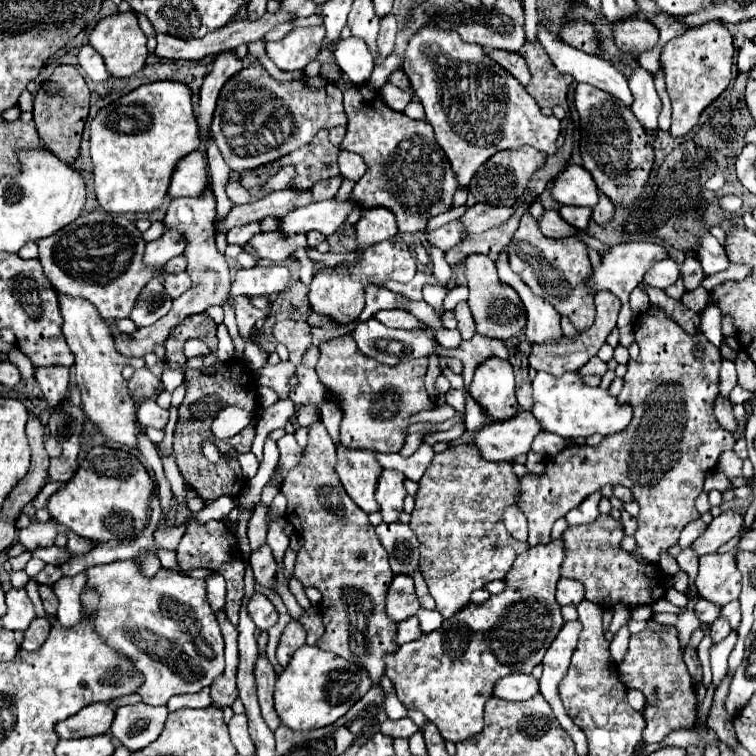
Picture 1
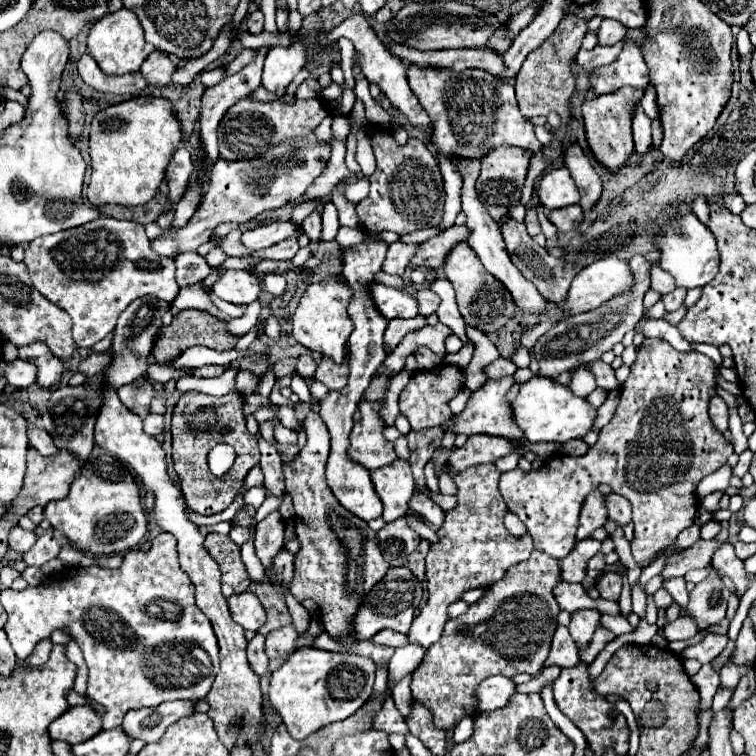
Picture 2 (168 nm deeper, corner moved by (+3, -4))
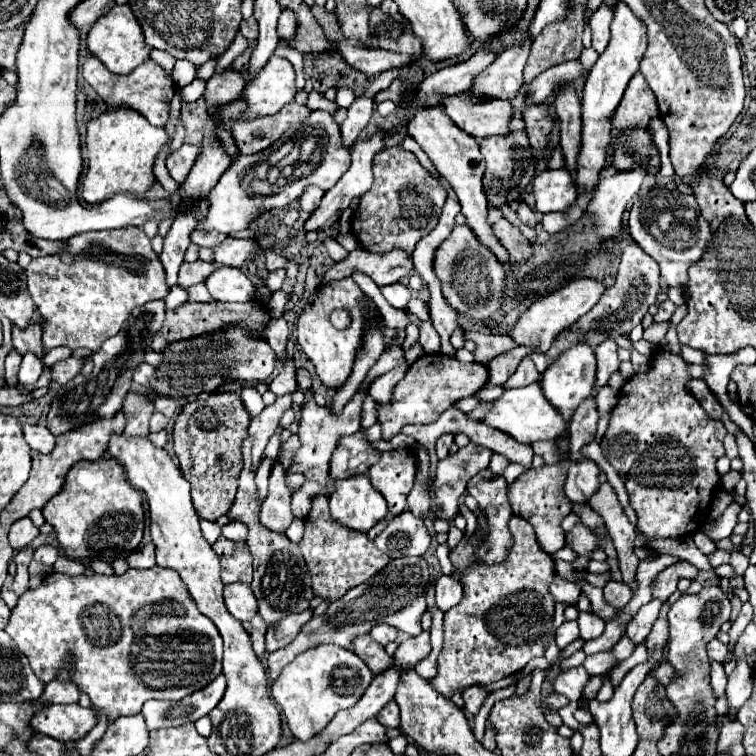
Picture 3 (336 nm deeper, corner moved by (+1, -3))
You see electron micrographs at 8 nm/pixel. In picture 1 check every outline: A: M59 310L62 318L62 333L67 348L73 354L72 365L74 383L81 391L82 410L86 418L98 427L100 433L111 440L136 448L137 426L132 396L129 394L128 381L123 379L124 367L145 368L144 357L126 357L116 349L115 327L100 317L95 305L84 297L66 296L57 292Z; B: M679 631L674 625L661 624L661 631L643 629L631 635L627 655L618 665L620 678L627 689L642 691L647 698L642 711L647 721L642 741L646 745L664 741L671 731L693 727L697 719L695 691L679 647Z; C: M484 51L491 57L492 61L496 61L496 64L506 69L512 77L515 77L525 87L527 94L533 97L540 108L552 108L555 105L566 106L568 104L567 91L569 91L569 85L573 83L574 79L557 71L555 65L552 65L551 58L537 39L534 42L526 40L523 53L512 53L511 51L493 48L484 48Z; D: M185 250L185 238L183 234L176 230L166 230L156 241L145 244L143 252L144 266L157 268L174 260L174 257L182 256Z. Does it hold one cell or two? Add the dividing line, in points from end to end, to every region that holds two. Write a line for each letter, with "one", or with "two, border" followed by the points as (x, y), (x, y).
A: one
B: one
C: two, border (523, 53), (523, 58), (531, 76), (526, 87)
D: one

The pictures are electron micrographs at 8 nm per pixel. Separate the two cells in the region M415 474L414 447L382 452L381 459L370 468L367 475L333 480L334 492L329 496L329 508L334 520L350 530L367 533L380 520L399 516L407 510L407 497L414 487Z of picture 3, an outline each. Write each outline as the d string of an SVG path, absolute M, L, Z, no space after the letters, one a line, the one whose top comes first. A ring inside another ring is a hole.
M414 447L382 452L379 462L368 471L367 476L372 486L386 499L388 518L399 516L407 510L407 497L414 487L415 474Z
M367 475L333 480L334 492L329 496L334 520L345 528L368 532L382 519L388 519L384 496L372 486Z

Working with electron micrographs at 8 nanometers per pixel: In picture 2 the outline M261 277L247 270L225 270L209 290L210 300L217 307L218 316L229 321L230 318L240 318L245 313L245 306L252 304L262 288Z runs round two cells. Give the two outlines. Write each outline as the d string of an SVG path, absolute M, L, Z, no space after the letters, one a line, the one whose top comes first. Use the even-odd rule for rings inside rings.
M225 270L211 290L223 301L248 306L255 301L262 288L261 277L247 270Z
M209 290L210 300L214 307L217 307L218 316L229 321L230 318L240 318L245 313L245 306L233 305L227 301L219 299L213 290Z

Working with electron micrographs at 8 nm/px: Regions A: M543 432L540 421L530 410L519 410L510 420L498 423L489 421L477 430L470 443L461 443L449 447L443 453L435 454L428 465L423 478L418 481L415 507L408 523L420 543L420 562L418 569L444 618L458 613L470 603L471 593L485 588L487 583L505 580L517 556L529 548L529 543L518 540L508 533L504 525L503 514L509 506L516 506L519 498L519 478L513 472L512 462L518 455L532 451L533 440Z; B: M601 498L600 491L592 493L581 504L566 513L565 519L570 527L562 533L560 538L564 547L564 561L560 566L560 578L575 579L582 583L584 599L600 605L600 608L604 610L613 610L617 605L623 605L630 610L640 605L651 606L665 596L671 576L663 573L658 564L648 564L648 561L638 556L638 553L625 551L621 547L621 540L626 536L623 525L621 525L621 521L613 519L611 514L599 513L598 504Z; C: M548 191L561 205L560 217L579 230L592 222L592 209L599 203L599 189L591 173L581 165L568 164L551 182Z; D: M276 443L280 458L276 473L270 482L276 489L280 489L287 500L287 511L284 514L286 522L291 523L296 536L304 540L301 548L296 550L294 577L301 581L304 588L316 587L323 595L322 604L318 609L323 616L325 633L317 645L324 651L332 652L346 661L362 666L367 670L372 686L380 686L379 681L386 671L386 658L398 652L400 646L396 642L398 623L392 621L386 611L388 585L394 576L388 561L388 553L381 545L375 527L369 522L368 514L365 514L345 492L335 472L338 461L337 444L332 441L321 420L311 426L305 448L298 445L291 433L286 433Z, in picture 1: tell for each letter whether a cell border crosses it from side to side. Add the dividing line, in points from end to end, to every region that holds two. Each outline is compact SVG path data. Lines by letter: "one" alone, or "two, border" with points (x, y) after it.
A: two, border (473, 441), (479, 454), (484, 459), (511, 462)
B: two, border (600, 514), (594, 521), (570, 526)
C: two, border (561, 206), (563, 204), (582, 205), (587, 206), (591, 210)
D: two, border (304, 448), (304, 455), (282, 480), (280, 488)

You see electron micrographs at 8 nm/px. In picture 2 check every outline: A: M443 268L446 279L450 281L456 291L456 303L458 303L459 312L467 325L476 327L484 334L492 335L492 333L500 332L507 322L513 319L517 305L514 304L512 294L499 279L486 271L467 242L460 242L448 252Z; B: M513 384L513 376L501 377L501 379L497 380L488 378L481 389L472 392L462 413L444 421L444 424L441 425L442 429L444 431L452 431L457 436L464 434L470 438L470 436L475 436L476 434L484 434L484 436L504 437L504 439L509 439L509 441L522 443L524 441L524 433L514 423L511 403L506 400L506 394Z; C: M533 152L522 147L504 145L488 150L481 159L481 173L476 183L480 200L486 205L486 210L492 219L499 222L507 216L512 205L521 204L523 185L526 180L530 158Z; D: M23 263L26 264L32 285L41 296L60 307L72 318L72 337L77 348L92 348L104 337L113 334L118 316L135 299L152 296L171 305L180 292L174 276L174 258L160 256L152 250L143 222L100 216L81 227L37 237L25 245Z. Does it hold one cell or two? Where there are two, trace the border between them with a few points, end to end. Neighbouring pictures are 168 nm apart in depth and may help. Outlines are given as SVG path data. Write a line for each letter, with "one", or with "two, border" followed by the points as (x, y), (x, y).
A: one
B: one
C: one
D: one

